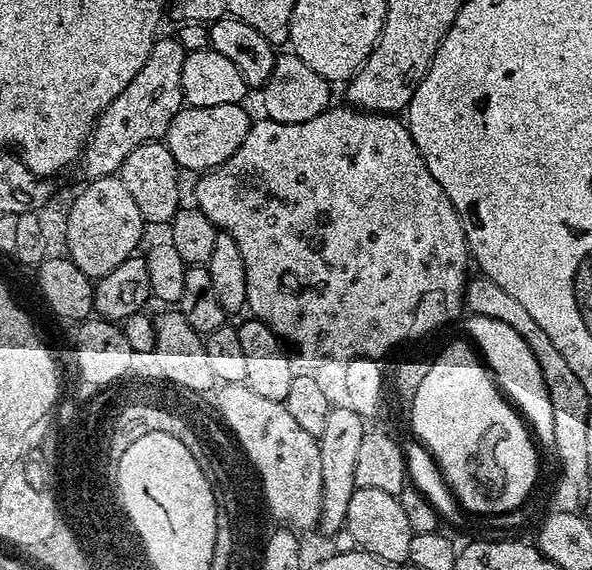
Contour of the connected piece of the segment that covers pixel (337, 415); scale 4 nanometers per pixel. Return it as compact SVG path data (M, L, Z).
M347 404L333 405L326 416L326 424L318 435L318 457L322 459L322 494L320 496L319 533L336 534L345 529L346 508L350 508L350 496L358 488L354 480L354 463L358 448L366 433L366 422Z

